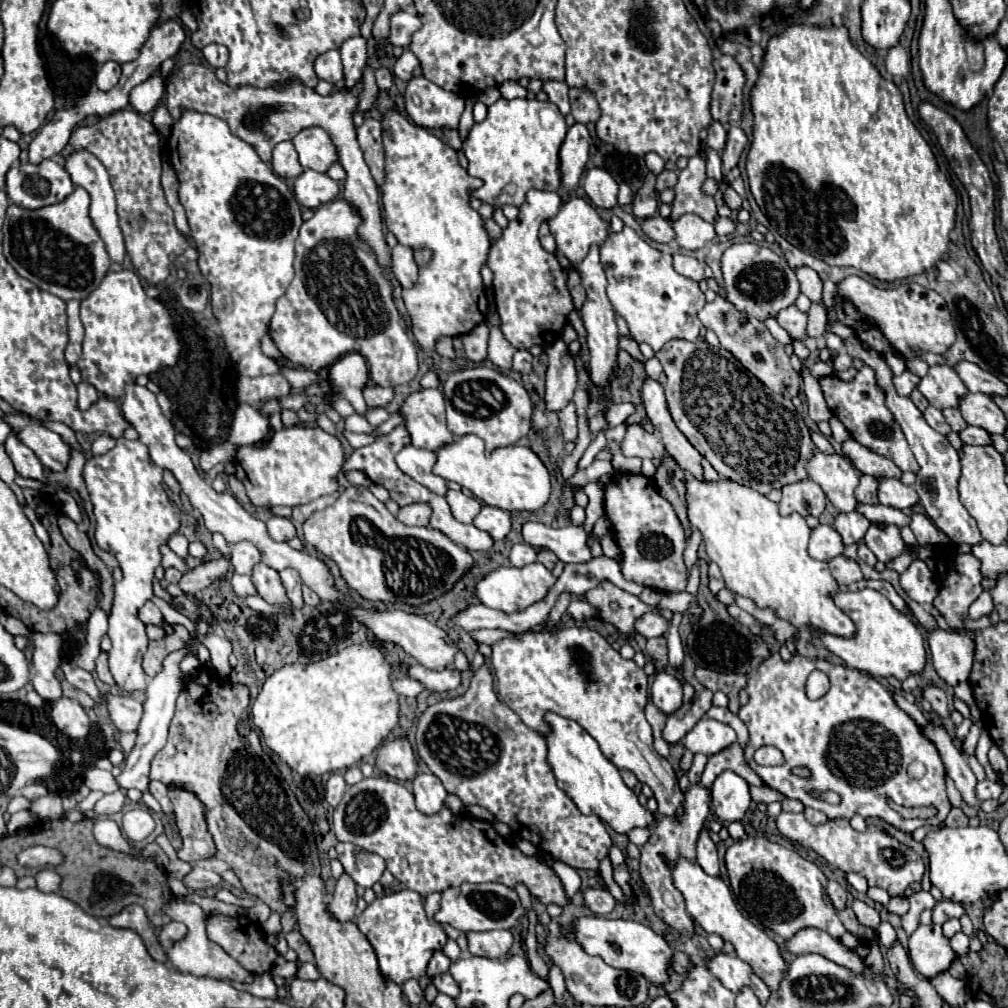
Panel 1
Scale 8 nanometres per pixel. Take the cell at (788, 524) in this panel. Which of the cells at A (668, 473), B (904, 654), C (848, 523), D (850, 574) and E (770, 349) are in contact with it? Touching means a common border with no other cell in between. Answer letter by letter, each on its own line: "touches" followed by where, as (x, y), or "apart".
A: touches (686, 504)
B: touches (845, 614)
C: apart
D: touches (831, 574)
E: apart

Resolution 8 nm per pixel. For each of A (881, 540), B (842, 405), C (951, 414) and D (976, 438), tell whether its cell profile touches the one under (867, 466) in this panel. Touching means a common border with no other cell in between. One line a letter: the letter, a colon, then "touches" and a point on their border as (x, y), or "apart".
A: apart
B: touches (878, 453)
C: apart
D: apart

